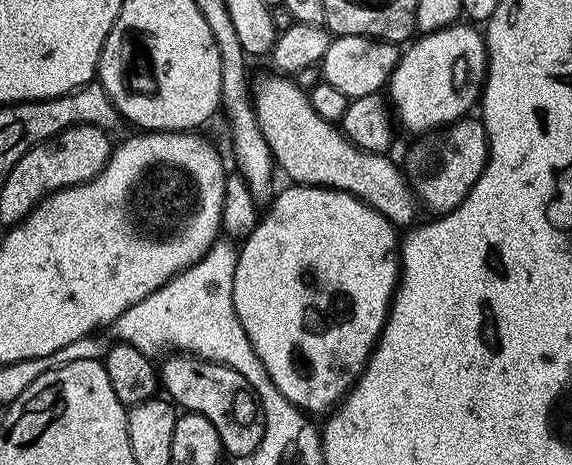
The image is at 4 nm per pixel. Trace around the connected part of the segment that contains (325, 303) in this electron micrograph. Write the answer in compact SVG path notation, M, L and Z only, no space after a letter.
M287 185L287 190L280 189L273 195L269 203L270 211L263 213L258 219L258 225L245 241L241 243L242 251L238 254L238 262L233 263L234 279L232 280L232 304L236 308L236 316L268 376L272 382L284 392L284 396L293 406L299 406L307 415L325 415L333 411L342 399L350 392L350 387L358 381L362 371L366 369L366 361L374 350L374 345L386 327L386 317L390 314L390 304L400 277L400 238L396 227L385 218L380 211L374 210L366 202L348 191L334 190L326 186Z

